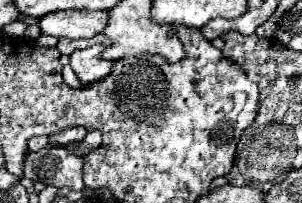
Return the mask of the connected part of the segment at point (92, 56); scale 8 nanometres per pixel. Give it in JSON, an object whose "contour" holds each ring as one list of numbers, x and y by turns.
{"contour":[[96,44,86,50,76,50,70,56,70,64,82,84,100,82,112,72,112,62,104,60,102,52,104,52,102,44]]}

